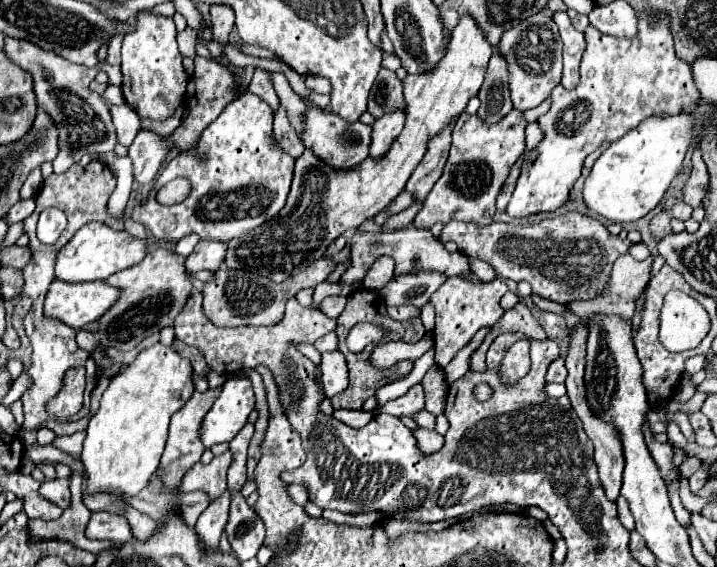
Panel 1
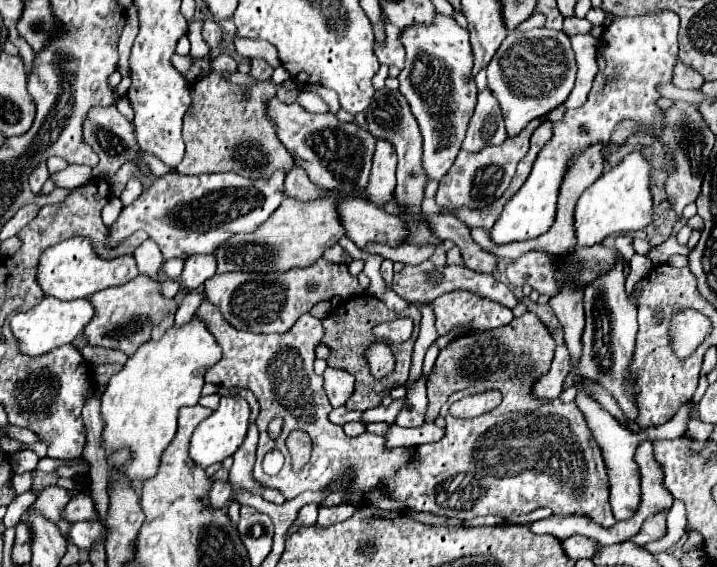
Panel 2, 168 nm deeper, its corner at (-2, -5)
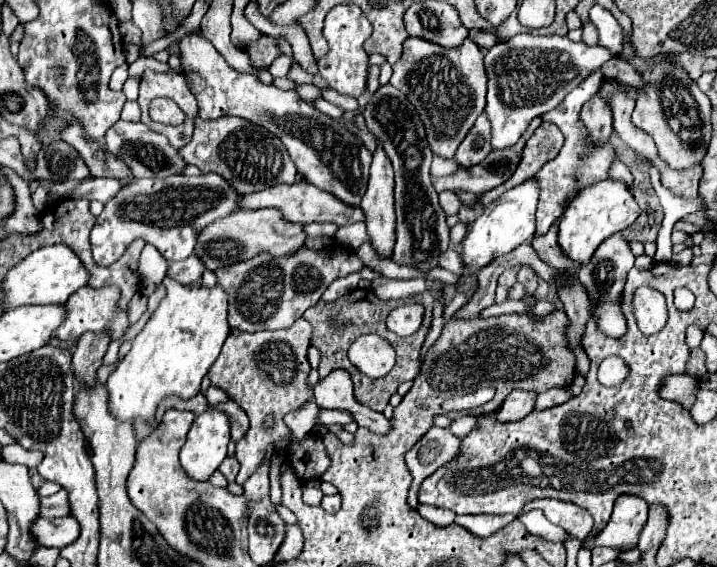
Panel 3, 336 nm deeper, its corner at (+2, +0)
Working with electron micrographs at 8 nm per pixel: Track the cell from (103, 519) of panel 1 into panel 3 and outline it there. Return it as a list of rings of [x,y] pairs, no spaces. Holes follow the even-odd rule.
[[[74,517],[36,519],[30,525],[30,535],[34,541],[38,541],[40,547],[62,549],[78,537],[78,521],[74,521]]]

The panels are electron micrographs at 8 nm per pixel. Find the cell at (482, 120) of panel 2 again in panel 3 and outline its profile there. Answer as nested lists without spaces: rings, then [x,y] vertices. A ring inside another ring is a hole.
[[[482,113],[474,123],[472,131],[460,143],[454,159],[458,161],[460,167],[470,169],[472,165],[482,163],[490,151],[490,121],[486,119],[486,113]]]

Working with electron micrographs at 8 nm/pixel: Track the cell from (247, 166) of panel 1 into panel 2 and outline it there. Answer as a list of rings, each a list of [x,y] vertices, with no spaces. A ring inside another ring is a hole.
[[[276,170],[270,178],[250,180],[234,172],[186,176],[170,172],[160,176],[146,188],[138,200],[124,206],[116,224],[110,228],[110,246],[116,246],[136,230],[144,230],[158,246],[162,256],[188,258],[192,254],[212,254],[226,238],[238,232],[256,230],[282,204],[284,170]]]

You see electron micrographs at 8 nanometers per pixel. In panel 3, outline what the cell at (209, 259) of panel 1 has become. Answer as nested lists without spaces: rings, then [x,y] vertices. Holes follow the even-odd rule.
[[[192,255],[180,263],[170,263],[166,275],[182,285],[194,285],[202,277],[202,271],[204,271],[202,261],[196,255]]]

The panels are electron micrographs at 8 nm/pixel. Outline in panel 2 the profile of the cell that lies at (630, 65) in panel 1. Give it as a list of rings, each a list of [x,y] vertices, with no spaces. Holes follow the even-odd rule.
[[[660,10],[656,14],[616,18],[598,36],[596,58],[600,70],[594,78],[590,98],[580,108],[566,110],[562,120],[552,122],[550,142],[538,152],[528,180],[514,198],[506,202],[500,218],[490,230],[490,238],[496,244],[530,240],[550,230],[556,218],[558,190],[570,166],[568,162],[594,144],[606,144],[620,122],[634,120],[638,126],[636,136],[654,138],[662,130],[664,110],[658,106],[658,100],[662,98],[658,86],[672,82],[672,72],[678,62],[678,24],[678,14]]]

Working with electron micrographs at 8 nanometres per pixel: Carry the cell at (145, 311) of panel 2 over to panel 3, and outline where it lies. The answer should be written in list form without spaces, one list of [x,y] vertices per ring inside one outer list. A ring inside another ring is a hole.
[[[82,287],[78,289],[78,293],[70,295],[70,301],[64,303],[64,309],[66,309],[66,321],[54,331],[54,337],[60,341],[76,341],[86,331],[102,331],[102,329],[108,329],[112,339],[120,339],[128,329],[126,309],[118,309],[116,287],[102,287],[102,289]]]

